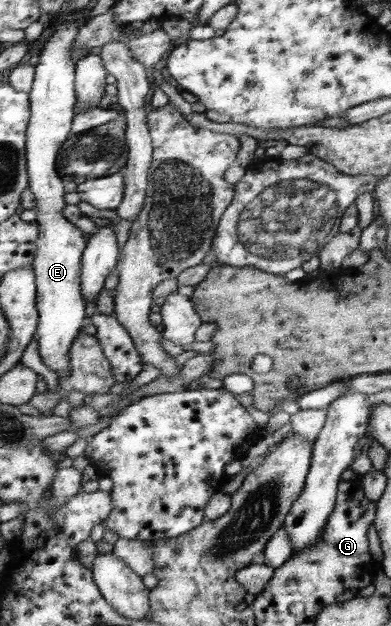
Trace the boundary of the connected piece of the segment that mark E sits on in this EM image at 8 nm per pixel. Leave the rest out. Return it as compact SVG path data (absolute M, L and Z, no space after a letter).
M65 17L53 25L55 28L49 40L43 45L40 53L40 61L35 65L34 80L30 98L30 120L26 129L26 164L29 175L28 188L34 192L34 199L37 199L36 224L38 225L38 239L34 243L34 263L32 265L36 277L36 308L39 314L36 333L39 336L38 351L44 365L53 370L57 375L67 375L71 370L70 349L73 341L79 335L79 329L84 326L85 301L82 294L82 254L86 249L86 233L78 226L67 219L63 208L66 202L65 180L57 171L59 160L57 155L61 151L63 142L71 135L71 121L74 121L73 105L77 101L75 95L76 85L73 85L73 59L71 59L72 46L75 38L78 37L79 23L81 18Z

